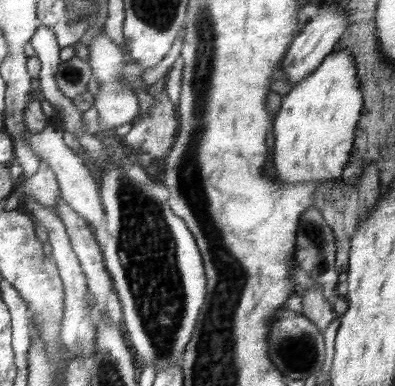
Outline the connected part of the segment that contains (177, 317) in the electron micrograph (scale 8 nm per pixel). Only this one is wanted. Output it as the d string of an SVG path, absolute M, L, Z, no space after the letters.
M41 24L29 43L41 62L37 80L47 105L58 111L64 131L77 135L81 148L102 170L100 197L107 222L106 232L110 235L102 250L103 259L124 312L122 324L132 348L144 364L153 363L155 370L179 364L206 294L205 268L195 236L190 234L191 230L183 218L174 216L175 212L166 204L162 208L160 200L152 196L148 186L130 184L130 180L124 176L124 170L106 160L104 144L96 134L84 132L83 112L56 84L55 74L61 63L61 48L55 31Z

